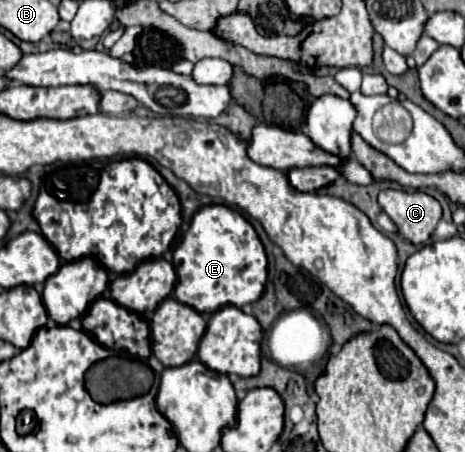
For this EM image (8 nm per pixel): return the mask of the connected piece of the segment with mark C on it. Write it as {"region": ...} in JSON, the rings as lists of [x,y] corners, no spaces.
{"region":[[[386,189],[378,195],[378,203],[394,221],[398,233],[414,245],[426,243],[442,217],[440,203],[422,191],[406,193]]]}

